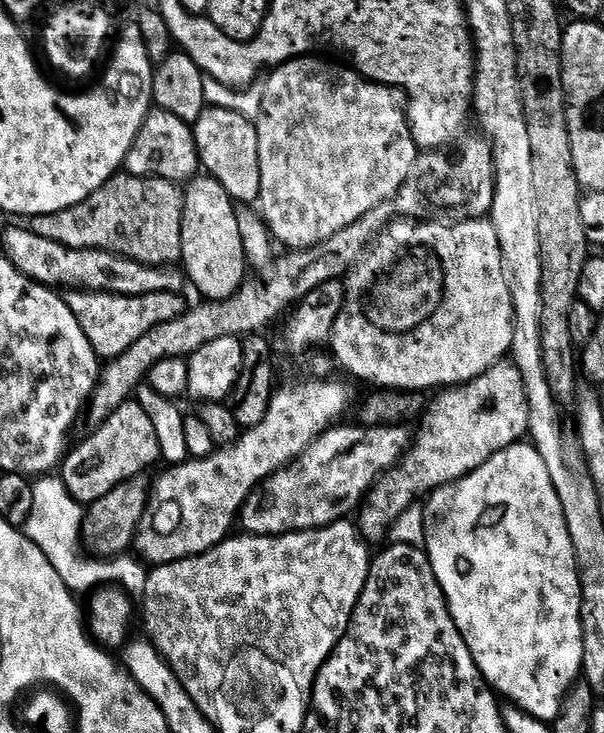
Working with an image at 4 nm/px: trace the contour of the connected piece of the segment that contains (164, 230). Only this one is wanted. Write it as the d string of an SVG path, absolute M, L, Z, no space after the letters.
M117 174L108 179L90 198L78 202L61 212L50 214L50 228L58 228L56 236L64 234L68 248L99 248L101 252L114 252L125 256L128 260L137 260L139 264L155 264L157 266L172 266L181 259L183 250L182 224L184 197L181 189L173 181L158 180L147 176L129 176Z

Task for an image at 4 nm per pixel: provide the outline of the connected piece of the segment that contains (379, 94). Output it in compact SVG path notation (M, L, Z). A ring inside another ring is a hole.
M297 58L271 73L255 121L262 170L258 209L274 229L275 239L289 240L292 246L300 246L300 236L302 246L319 245L320 232L326 232L328 240L331 238L330 230L334 230L330 226L334 226L336 220L343 228L344 222L358 222L363 215L360 204L356 206L356 200L350 198L352 192L368 192L370 210L391 199L403 184L409 183L418 155L406 96L401 89L367 80L351 66L343 68L340 64L327 64L316 59L320 58Z

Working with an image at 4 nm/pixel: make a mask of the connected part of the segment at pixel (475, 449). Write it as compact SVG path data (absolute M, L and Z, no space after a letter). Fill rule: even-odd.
M503 360L482 375L466 383L449 387L438 394L434 402L427 405L424 415L417 425L410 447L401 457L400 463L391 468L372 485L363 499L357 515L358 531L366 540L385 536L388 527L416 501L426 495L451 484L484 465L495 453L521 441L529 433L529 394L524 376L519 367L510 360Z

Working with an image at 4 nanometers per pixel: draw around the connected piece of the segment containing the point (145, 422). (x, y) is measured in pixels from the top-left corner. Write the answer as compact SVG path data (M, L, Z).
M135 398L125 400L95 430L97 432L89 440L82 441L69 454L68 461L64 464L64 473L62 473L68 493L85 506L92 505L96 500L111 494L120 484L137 479L142 474L139 472L146 471L155 460L161 459L158 434L154 434L154 422L150 422L150 414L146 414L146 410L142 410L139 400Z

